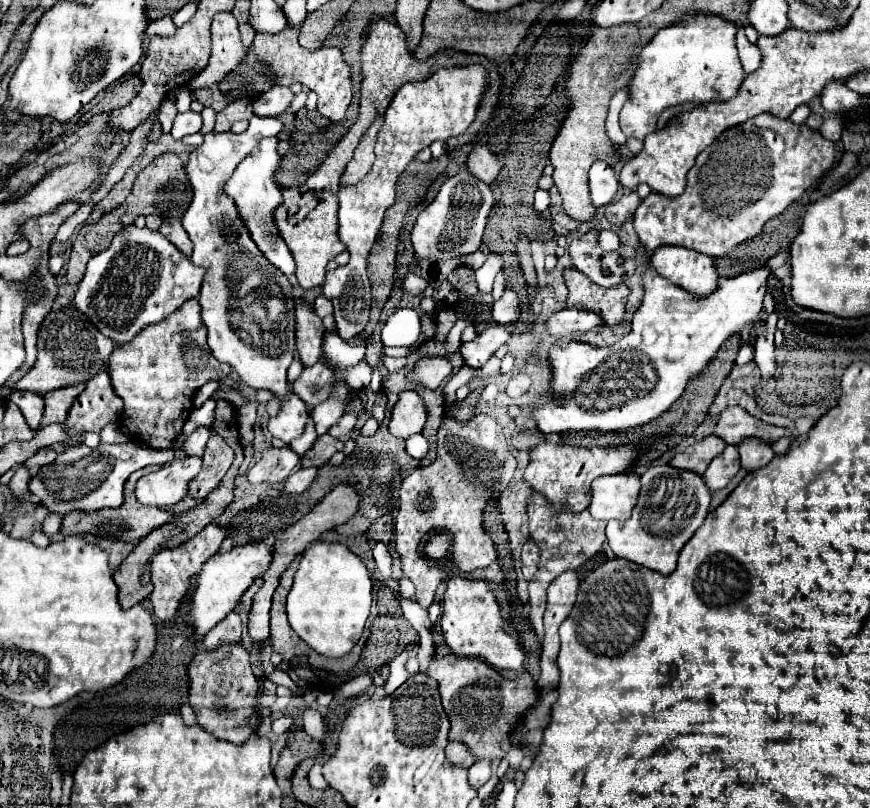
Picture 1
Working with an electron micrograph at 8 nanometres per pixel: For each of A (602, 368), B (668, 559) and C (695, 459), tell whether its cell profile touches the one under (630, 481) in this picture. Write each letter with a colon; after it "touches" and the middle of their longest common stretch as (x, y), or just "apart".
A: apart
B: touches (633, 507)
C: apart

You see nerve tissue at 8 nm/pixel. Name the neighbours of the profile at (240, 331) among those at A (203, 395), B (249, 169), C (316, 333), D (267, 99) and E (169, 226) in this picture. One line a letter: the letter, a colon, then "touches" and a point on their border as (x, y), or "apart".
A: apart
B: touches (241, 217)
C: touches (294, 323)
D: touches (264, 116)
E: touches (187, 236)

